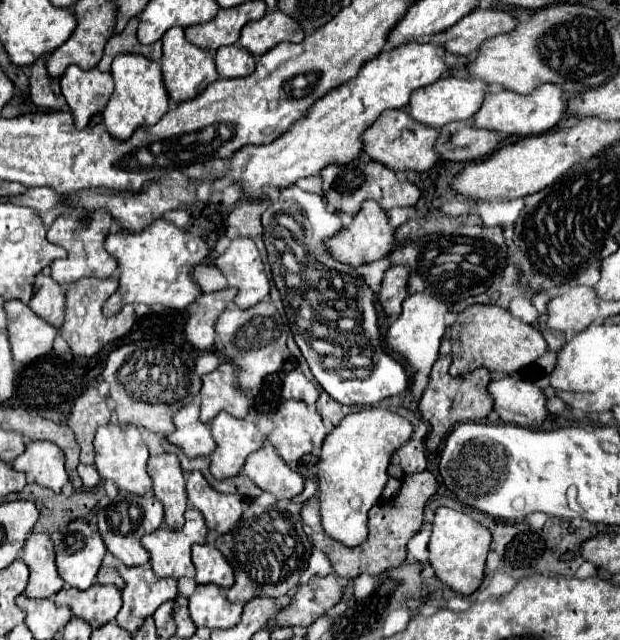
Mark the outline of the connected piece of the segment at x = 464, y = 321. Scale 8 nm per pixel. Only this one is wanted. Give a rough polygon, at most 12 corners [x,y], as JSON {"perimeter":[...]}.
{"perimeter":[[474,304],[452,326],[458,376],[512,374],[548,352],[540,330]]}

